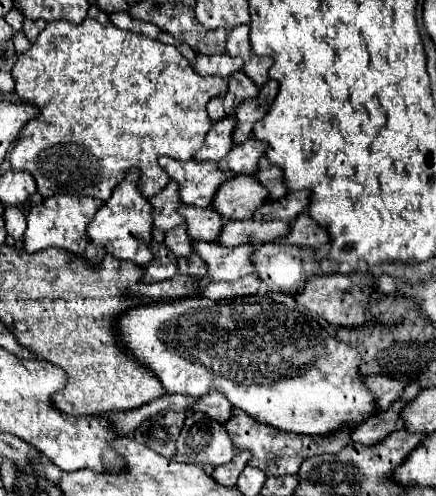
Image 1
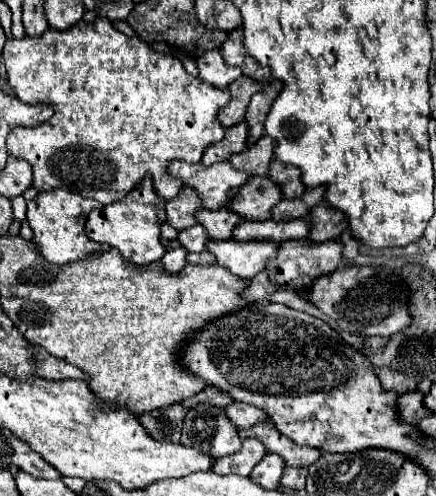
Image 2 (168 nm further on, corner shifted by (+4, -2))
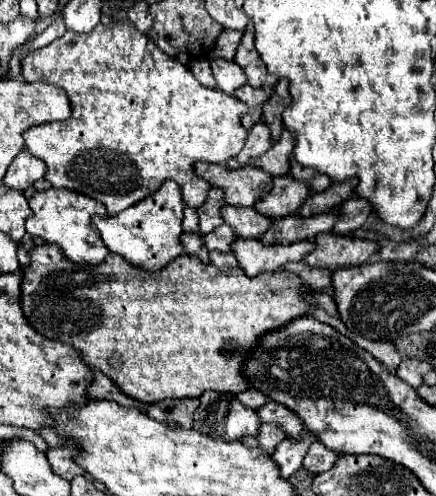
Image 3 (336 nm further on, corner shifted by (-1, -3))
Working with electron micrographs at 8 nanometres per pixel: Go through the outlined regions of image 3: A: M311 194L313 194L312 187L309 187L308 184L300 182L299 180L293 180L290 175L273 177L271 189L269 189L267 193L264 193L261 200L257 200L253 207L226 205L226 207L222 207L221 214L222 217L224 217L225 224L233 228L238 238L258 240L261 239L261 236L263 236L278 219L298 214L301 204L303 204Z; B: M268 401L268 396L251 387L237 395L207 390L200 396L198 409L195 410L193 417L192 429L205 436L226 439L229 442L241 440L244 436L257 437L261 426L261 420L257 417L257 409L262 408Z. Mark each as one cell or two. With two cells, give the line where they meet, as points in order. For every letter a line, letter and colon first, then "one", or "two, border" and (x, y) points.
A: two, border (252, 207), (264, 213), (275, 220)
B: two, border (237, 395), (236, 397), (241, 403), (256, 410)

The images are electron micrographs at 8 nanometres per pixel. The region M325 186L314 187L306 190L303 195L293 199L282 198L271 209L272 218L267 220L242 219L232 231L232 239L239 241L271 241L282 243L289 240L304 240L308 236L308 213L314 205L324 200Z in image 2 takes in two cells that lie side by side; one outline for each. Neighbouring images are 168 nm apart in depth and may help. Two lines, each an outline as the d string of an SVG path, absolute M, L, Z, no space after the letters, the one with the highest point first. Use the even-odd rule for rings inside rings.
M325 186L306 190L303 195L293 199L282 198L271 209L275 221L290 221L290 219L308 218L308 213L314 205L324 200Z
M304 218L290 221L242 219L232 231L232 239L239 241L271 241L282 243L289 240L304 240L308 236L309 224Z

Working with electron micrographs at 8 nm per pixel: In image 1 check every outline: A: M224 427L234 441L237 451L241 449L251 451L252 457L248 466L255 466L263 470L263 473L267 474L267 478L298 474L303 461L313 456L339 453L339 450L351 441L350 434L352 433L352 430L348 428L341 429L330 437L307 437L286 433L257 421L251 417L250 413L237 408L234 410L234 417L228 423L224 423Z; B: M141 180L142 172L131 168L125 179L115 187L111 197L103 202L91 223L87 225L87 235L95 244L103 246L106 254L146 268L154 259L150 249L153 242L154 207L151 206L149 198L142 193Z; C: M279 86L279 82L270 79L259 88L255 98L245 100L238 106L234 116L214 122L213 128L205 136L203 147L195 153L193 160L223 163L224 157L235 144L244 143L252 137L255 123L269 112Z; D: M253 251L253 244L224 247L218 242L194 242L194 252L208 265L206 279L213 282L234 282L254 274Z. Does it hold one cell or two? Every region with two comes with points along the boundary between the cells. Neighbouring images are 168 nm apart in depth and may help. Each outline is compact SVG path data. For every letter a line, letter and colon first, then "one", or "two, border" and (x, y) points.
A: one
B: one
C: two, border (235, 115), (237, 123), (232, 136), (235, 143)
D: one

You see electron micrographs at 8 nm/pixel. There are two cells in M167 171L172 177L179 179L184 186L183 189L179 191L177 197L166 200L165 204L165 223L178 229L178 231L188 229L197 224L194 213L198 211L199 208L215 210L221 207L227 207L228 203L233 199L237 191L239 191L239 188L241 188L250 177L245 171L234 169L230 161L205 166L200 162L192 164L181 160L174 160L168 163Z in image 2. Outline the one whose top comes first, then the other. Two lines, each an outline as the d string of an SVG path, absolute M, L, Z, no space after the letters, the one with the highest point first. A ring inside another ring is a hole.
M174 160L168 163L167 171L197 193L201 208L210 210L227 207L250 177L245 171L234 169L230 161L205 166Z
M187 186L183 187L177 197L166 200L165 211L166 220L165 223L171 225L171 227L181 231L182 229L188 229L197 224L195 212L201 208L200 197L198 197L195 191Z

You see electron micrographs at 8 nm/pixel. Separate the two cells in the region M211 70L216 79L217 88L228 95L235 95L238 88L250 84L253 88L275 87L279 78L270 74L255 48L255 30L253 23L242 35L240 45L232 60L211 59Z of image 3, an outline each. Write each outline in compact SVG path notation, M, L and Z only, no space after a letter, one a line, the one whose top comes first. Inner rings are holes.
M251 22L245 28L233 62L242 67L245 76L248 77L247 84L250 84L253 88L262 88L263 86L274 88L277 81L279 81L277 76L273 76L268 72L264 62L258 55L255 48L255 30Z
M211 59L211 70L217 88L228 95L235 95L238 88L248 83L248 77L239 64L232 60Z

